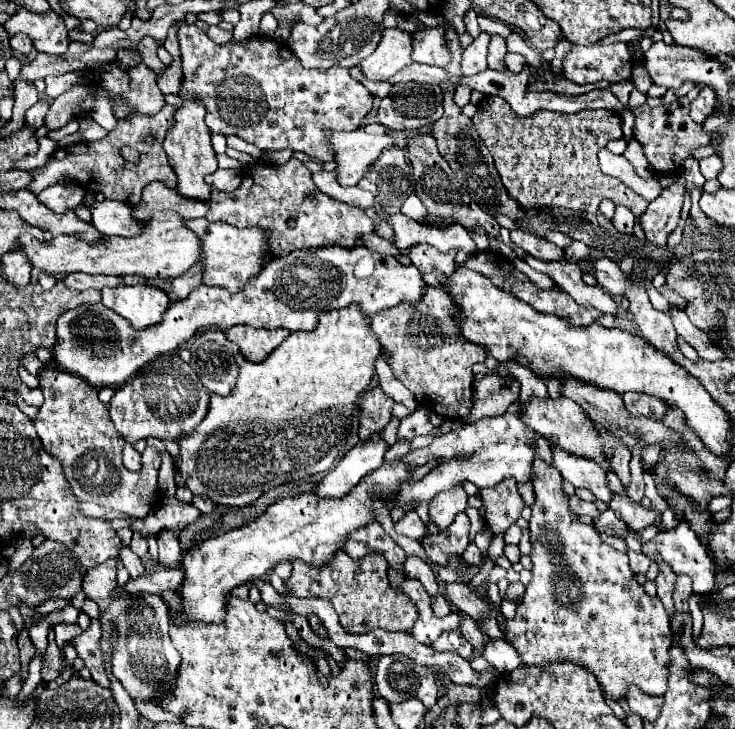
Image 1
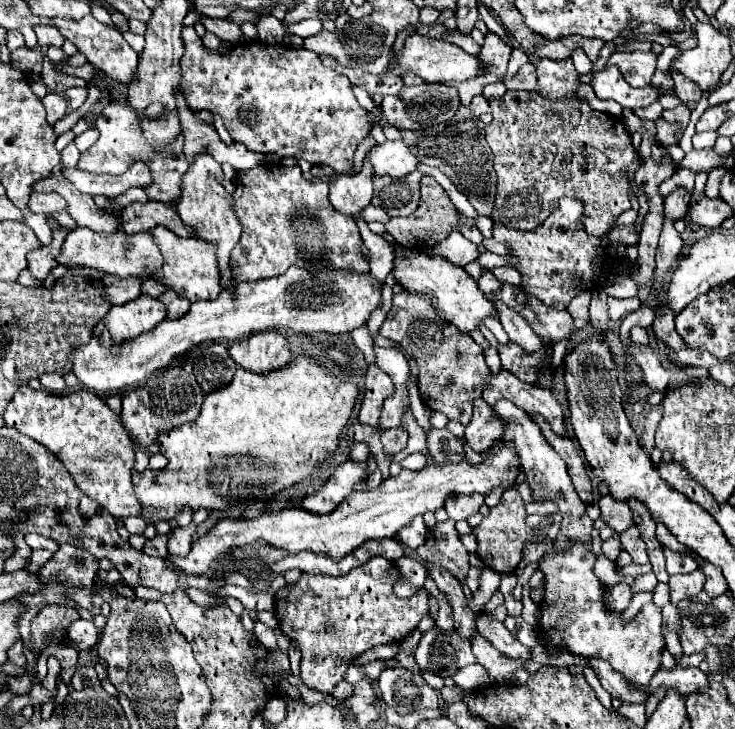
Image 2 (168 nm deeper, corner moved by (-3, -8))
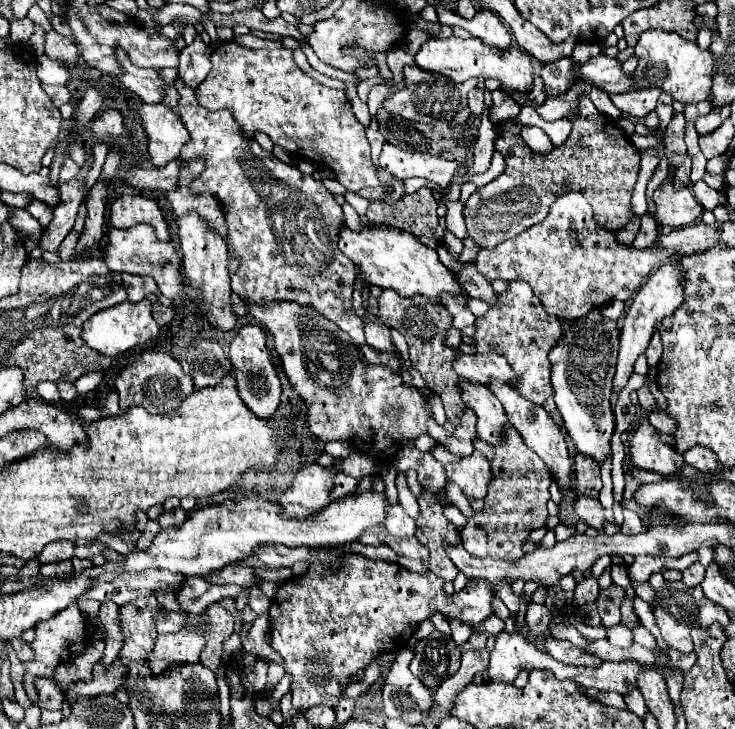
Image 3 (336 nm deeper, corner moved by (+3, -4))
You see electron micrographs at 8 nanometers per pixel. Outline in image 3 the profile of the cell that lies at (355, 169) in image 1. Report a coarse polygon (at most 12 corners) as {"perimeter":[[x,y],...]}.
{"perimeter":[[383,144],[379,166],[399,180],[421,176],[447,188],[455,162]]}

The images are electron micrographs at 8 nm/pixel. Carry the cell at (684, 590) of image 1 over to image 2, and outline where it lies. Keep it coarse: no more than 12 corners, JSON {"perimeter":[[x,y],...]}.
{"perimeter":[[705,574],[669,576],[671,602],[677,604],[687,596],[703,590]]}

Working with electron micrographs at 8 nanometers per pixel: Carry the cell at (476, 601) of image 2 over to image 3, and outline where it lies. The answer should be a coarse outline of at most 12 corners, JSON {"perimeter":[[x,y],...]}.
{"perimeter":[[347,556],[271,600],[293,706],[335,708],[351,676],[433,612],[471,626],[489,580]]}

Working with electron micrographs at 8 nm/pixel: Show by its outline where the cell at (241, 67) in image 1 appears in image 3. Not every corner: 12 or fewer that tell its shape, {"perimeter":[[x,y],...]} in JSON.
{"perimeter":[[223,42],[195,88],[247,138],[381,184],[345,92],[291,50]]}

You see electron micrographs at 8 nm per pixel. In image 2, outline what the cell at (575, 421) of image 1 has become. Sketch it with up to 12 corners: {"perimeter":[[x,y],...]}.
{"perimeter":[[501,368],[489,376],[483,400],[511,400],[565,434],[563,410],[549,390]]}

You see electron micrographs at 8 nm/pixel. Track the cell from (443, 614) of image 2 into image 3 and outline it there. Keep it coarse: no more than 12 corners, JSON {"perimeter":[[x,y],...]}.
{"perimeter":[[449,620],[451,636],[459,646],[469,640],[471,626]]}

